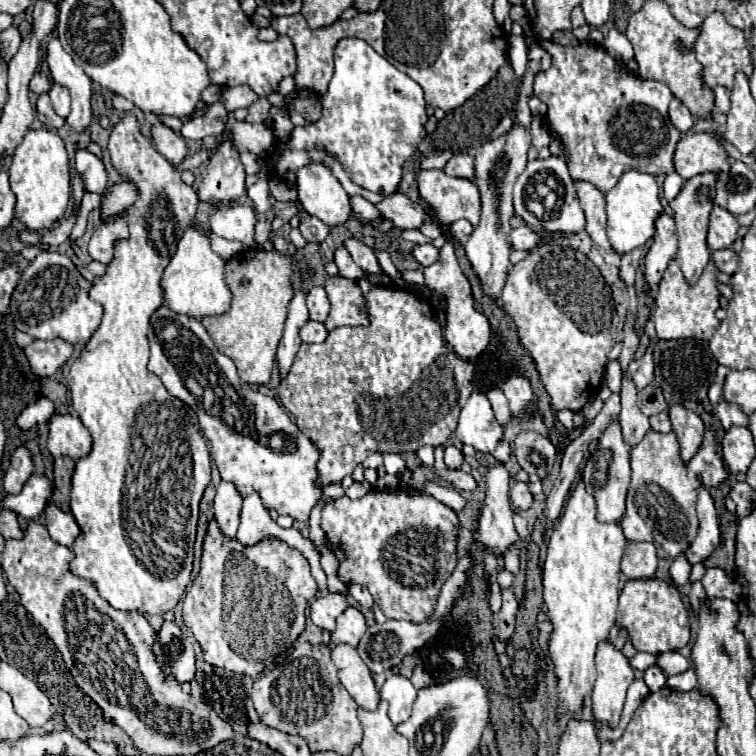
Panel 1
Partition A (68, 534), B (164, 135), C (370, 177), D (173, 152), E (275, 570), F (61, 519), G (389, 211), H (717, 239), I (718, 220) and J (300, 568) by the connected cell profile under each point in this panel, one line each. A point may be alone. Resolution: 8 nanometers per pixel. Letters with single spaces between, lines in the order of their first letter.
A F
B D
C
E J
G
H I

